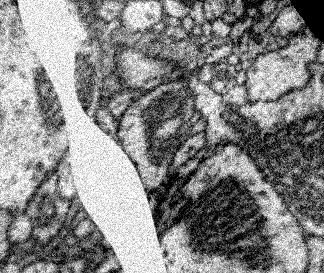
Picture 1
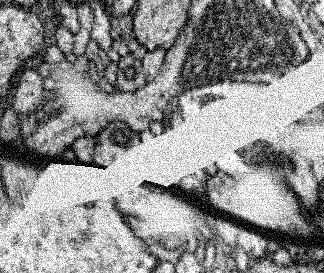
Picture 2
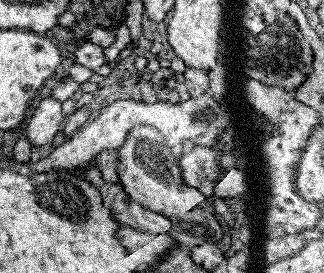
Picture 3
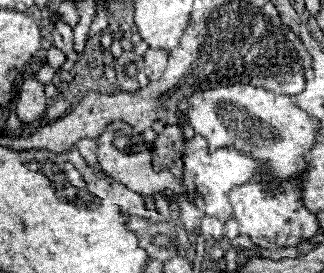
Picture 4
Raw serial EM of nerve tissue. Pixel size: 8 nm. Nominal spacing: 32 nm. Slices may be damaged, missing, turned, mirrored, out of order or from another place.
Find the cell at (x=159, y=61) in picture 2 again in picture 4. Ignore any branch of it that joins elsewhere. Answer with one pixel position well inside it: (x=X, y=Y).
(x=156, y=60)

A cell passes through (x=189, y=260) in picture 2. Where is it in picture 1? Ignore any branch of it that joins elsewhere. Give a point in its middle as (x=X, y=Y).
(x=19, y=230)

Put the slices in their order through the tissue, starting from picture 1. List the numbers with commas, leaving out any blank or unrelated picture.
1, 3, 4, 2

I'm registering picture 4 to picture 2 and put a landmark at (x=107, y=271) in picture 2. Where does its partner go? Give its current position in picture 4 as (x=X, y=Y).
(x=100, y=266)

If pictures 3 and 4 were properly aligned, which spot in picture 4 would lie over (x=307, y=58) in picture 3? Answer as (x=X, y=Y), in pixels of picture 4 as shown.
(x=310, y=67)

